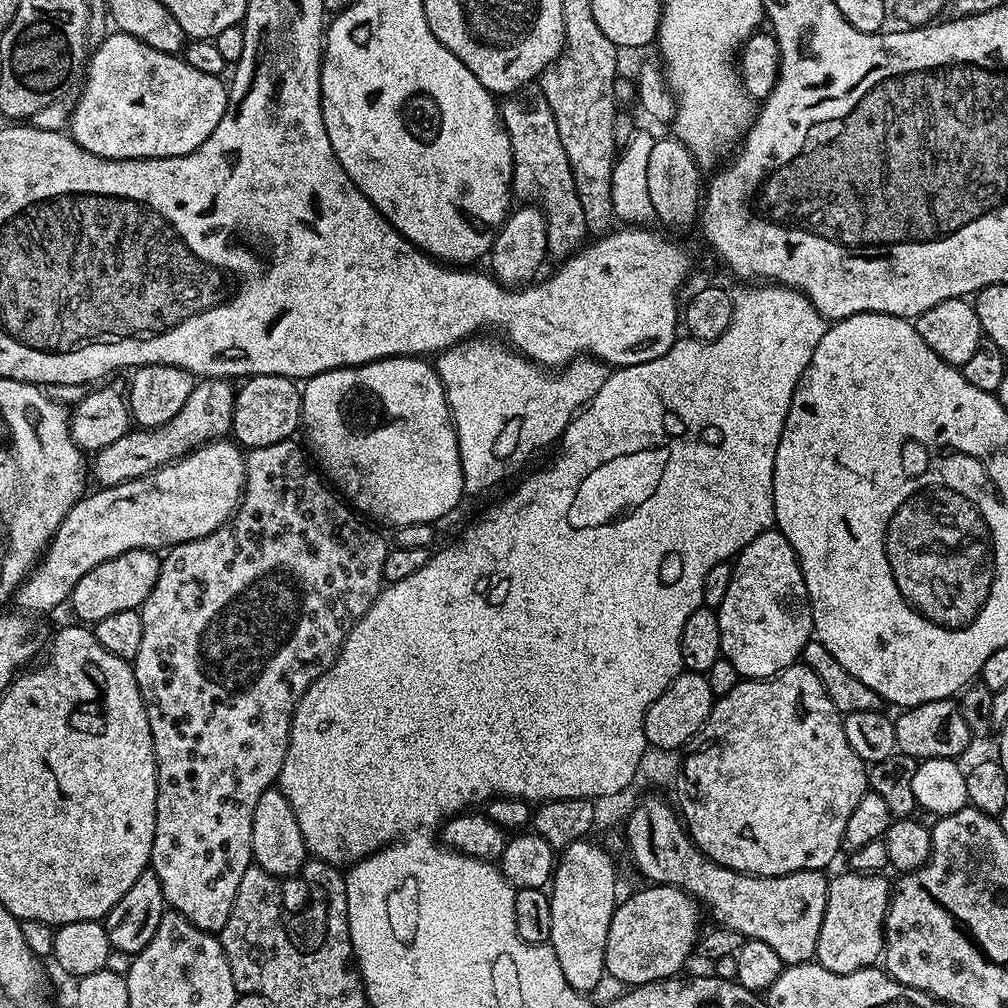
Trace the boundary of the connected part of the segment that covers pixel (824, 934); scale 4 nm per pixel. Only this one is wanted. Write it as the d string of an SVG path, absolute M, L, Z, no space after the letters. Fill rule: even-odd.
M845 870L841 876L832 876L826 894L826 914L822 918L822 930L818 934L815 963L821 964L834 974L850 974L854 970L871 968L881 959L884 950L884 919L888 913L888 900L893 885L888 884L887 875L874 872Z

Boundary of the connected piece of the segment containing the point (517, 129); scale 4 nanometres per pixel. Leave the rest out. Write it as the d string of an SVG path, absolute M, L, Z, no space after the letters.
M536 86L521 88L519 92L505 95L503 100L499 109L512 143L512 191L517 197L525 196L528 199L525 201L538 205L546 222L549 253L553 257L567 258L580 251L590 233L582 201L578 199L578 190L574 186L570 158L566 158L566 150L562 150L562 138L558 138L554 110L550 110L550 102L546 102Z

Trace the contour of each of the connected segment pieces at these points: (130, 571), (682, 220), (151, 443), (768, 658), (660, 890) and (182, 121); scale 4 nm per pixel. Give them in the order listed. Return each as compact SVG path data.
M147 548L129 550L129 552L122 554L118 558L110 558L106 562L102 562L94 570L87 572L74 586L70 597L70 605L72 604L72 612L77 617L73 617L85 625L94 626L102 618L108 617L109 614L118 614L121 610L139 609L140 605L144 603L144 599L150 594L150 590L154 590L154 584L158 582L160 562L161 557L155 551Z
M675 138L667 139L657 139L654 150L650 150L650 163L646 173L650 203L654 206L656 220L664 223L665 229L688 228L691 224L693 227L702 211L702 168L683 142Z
M204 378L196 383L190 398L186 398L186 406L178 410L178 414L166 422L161 428L129 430L118 438L118 442L110 442L110 446L101 448L90 460L90 476L97 480L100 488L113 488L122 482L130 482L134 478L142 478L159 468L165 468L175 460L181 460L190 452L195 452L203 444L212 440L227 437L232 430L237 389L224 378Z
M779 530L758 534L758 538L754 538L754 542L747 544L740 555L735 557L730 590L726 590L726 598L722 598L716 617L718 630L722 634L720 650L723 659L728 660L742 678L767 680L803 657L804 647L814 636L812 607L808 601L806 582L802 578L796 551Z
M673 884L644 887L648 888L625 900L623 897L617 903L610 922L610 934L606 934L604 971L609 977L621 980L624 986L675 977L679 973L676 971L687 962L688 955L693 955L696 942L702 935L701 909L687 892Z
M113 31L86 61L80 97L70 112L70 135L78 146L107 160L190 154L210 138L226 110L228 90L222 81L220 76L194 70L179 55L154 50L130 34Z

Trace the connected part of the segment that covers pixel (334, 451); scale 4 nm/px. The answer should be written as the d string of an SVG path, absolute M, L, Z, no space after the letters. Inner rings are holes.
M428 363L425 368L371 368L368 364L358 364L351 368L335 368L329 372L320 372L317 376L307 377L302 393L302 432L303 435L308 435L309 445L307 444L307 447L310 449L310 452L310 447L312 447L313 453L311 452L311 455L314 457L314 460L314 455L316 455L317 460L315 460L315 463L319 465L323 475L329 481L336 480L337 485L335 484L335 487L338 489L339 495L357 513L363 514L369 521L385 520L386 523L392 524L391 526L432 524L437 522L436 520L442 519L443 516L450 515L459 506L460 499L465 499L464 475L462 474L462 462L460 461L456 428L452 424L452 411L448 405L444 383L441 382L440 375L438 375L431 363Z

